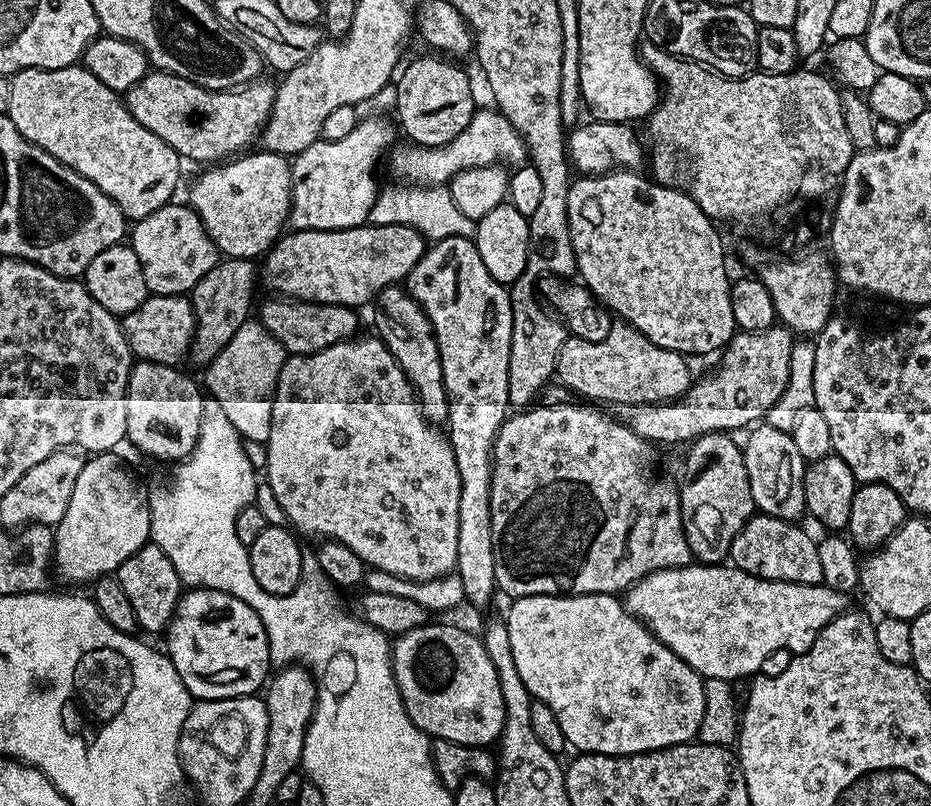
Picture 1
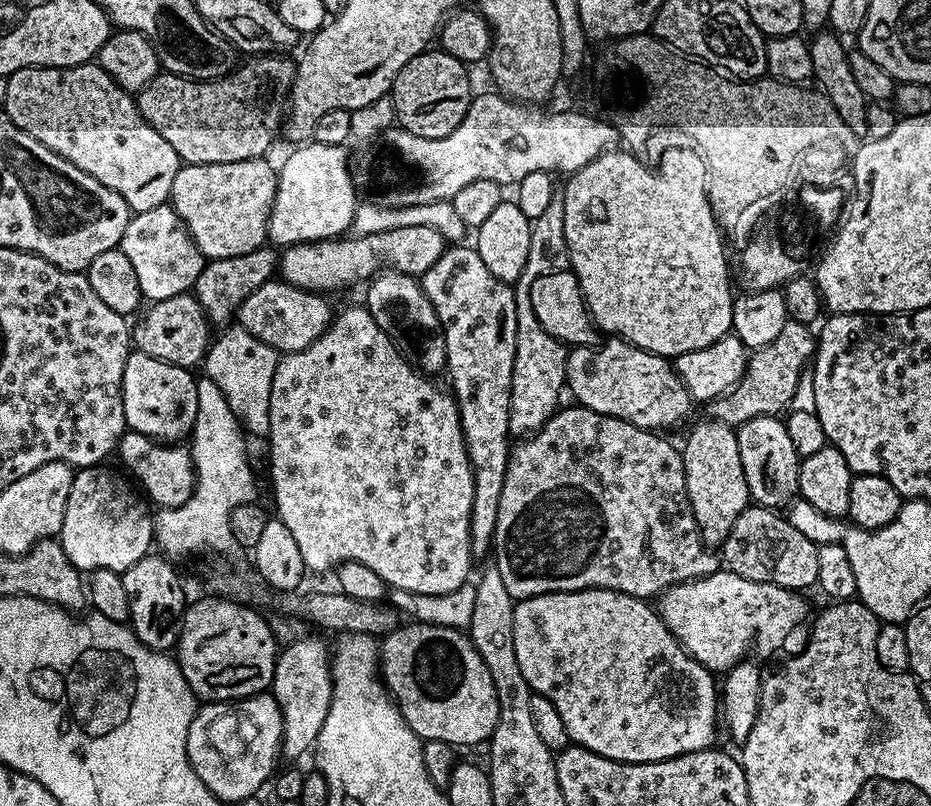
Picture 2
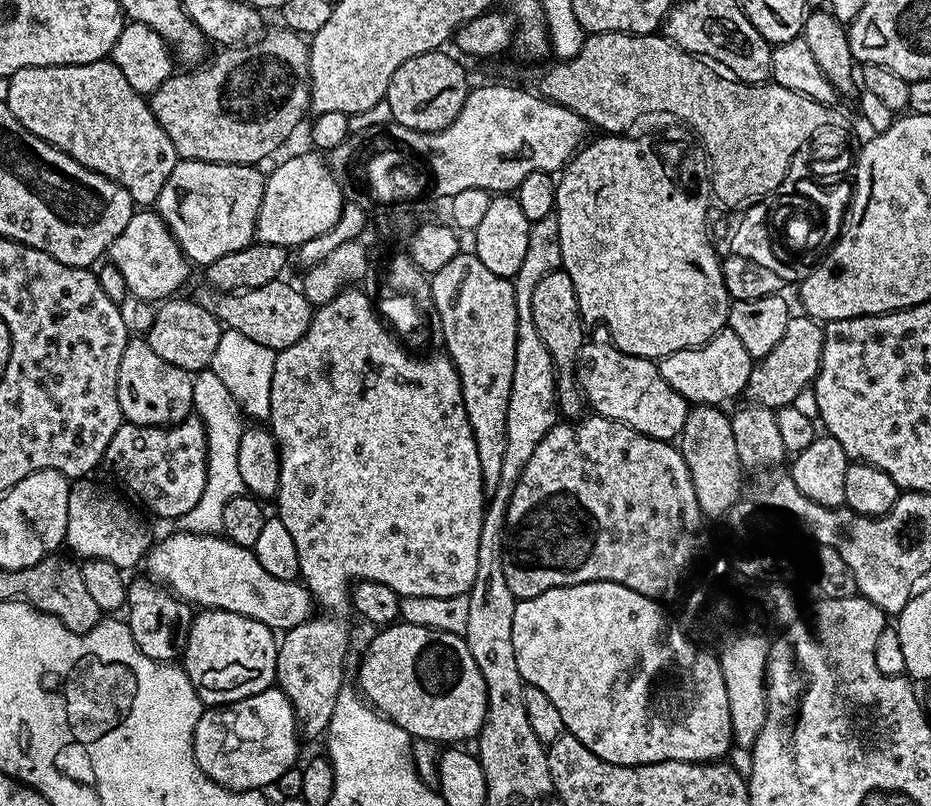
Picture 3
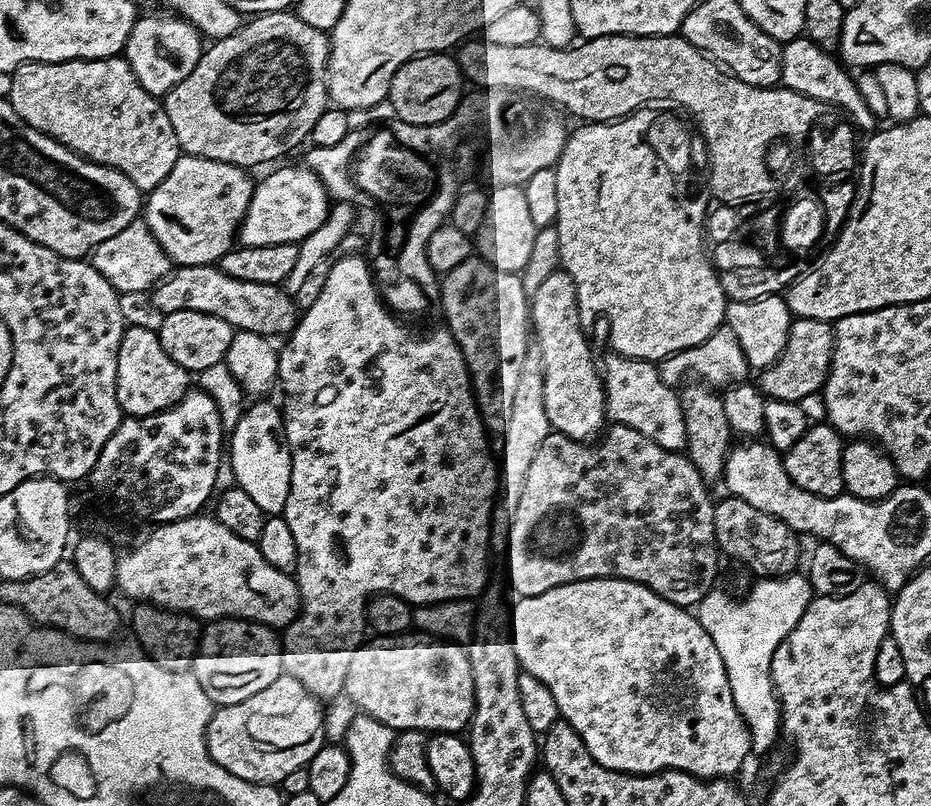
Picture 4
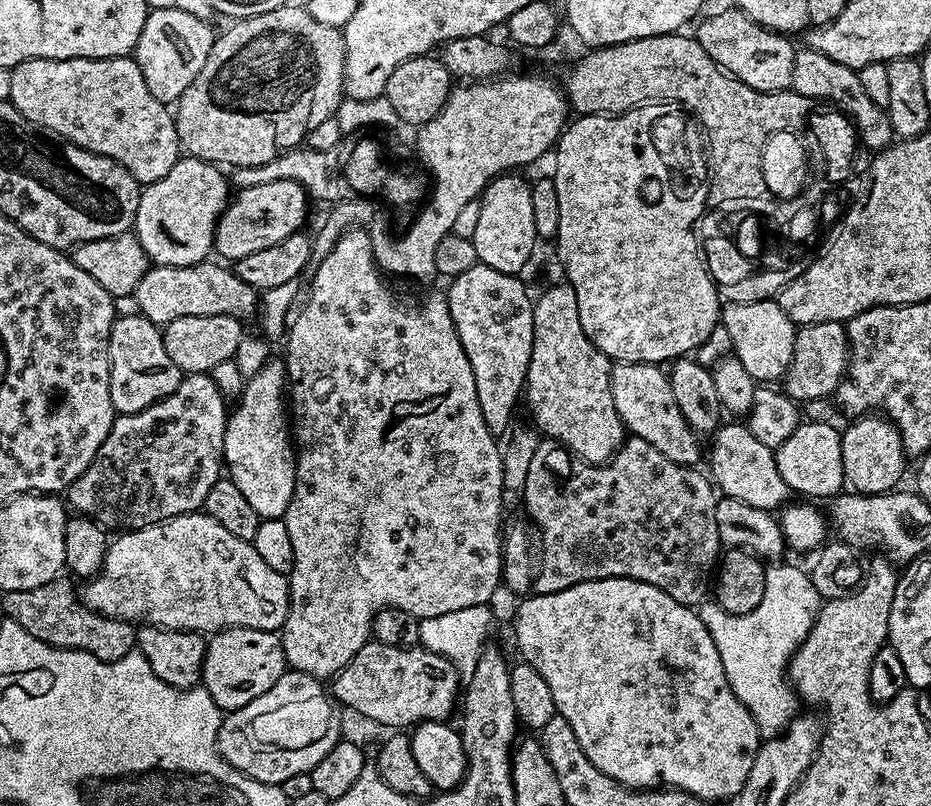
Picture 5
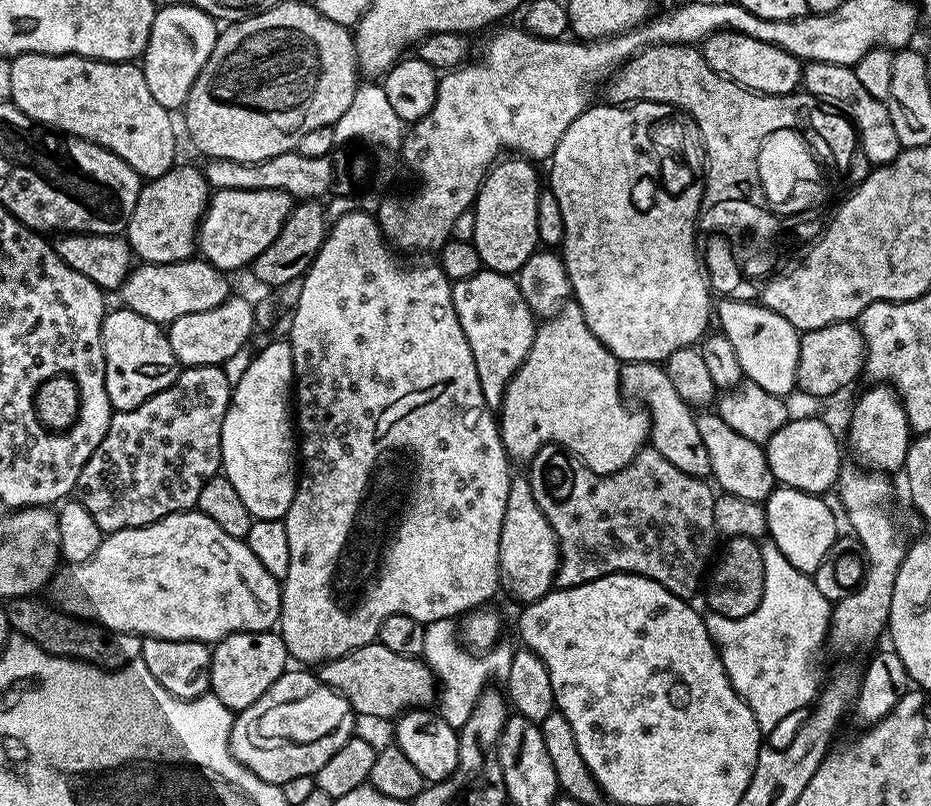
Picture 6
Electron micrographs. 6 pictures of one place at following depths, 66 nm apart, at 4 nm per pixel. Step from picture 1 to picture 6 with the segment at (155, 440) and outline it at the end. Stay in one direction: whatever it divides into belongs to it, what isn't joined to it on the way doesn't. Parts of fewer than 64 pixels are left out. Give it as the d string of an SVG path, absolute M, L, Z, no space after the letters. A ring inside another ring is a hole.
M123 306L109 311L102 326L106 362L106 394L116 412L129 412L180 377L182 366L170 350L167 331L150 318Z

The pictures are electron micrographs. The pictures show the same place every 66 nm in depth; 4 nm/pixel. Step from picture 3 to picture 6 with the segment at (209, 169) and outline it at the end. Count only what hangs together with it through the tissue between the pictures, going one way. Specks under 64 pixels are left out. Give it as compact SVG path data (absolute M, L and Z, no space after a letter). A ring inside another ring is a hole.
M173 166L156 180L147 181L138 194L134 214L130 214L126 239L143 263L169 264L189 259L197 251L200 220L208 209L210 189L199 167L180 167Z

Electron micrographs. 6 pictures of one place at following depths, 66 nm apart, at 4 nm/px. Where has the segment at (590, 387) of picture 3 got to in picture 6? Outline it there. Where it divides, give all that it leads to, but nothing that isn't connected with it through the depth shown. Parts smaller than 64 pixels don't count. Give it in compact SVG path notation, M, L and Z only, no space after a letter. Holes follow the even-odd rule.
M624 362L620 366L620 390L625 397L634 399L646 409L648 420L652 424L650 446L666 458L666 462L674 462L682 474L708 478L712 475L710 454L706 454L706 446L702 443L702 434L698 434L696 412L689 408L682 398L678 398L678 390L674 390L666 370L659 363Z

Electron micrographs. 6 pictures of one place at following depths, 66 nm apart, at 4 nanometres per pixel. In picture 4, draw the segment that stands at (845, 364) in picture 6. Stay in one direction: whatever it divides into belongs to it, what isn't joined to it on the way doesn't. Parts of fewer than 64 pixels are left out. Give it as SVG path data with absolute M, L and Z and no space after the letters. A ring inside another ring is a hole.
M814 318L793 319L788 331L788 345L782 350L782 354L768 368L759 373L760 382L758 388L767 399L781 400L782 402L794 402L799 404L806 394L814 394L823 389L830 362L834 354L833 325L826 320Z

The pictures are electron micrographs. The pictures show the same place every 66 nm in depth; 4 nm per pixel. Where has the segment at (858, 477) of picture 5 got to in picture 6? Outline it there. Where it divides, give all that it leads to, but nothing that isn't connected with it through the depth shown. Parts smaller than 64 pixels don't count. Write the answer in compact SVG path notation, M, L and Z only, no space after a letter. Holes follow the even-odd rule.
M880 382L877 383L875 386L868 387L872 388L866 389L865 392L857 398L856 405L854 405L852 408L852 417L850 417L848 420L848 444L846 440L847 451L849 448L849 450L852 451L853 456L851 456L851 459L855 461L855 463L859 465L859 467L867 468L869 472L882 472L885 474L893 474L892 472L899 473L901 469L903 469L904 463L906 462L906 454L908 453L908 447L911 446L914 439L912 427L910 426L908 419L906 418L906 410L902 406L902 402L900 401L899 396L896 395L895 388L889 386L887 383Z

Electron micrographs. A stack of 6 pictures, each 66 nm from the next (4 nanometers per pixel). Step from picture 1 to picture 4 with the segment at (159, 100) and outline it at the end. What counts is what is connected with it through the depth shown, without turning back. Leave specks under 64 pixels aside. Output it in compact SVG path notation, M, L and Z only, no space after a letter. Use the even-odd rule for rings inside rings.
M295 11L262 12L234 34L213 40L200 53L198 66L162 97L166 118L174 126L181 153L252 170L255 164L271 165L284 156L300 139L311 137L314 122L329 107L329 33L306 26Z

